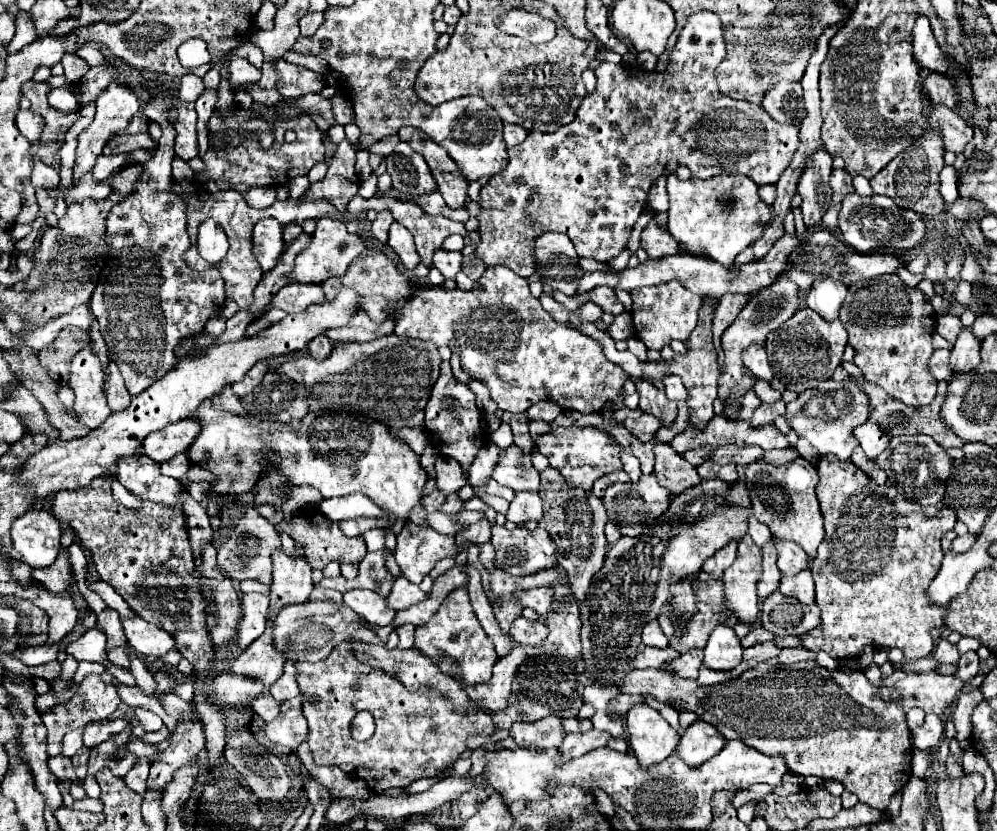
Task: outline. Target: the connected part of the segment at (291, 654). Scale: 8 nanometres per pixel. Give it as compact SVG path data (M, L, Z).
M309 601L305 605L291 605L275 619L275 647L283 651L291 661L323 661L333 651L333 647L351 639L383 645L383 639L373 629L369 629L363 617L359 617L347 605L337 605L331 601Z

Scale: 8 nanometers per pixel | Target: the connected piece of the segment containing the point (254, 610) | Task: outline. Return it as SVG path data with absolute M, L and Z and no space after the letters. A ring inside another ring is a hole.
M247 593L243 601L245 601L245 605L241 605L243 617L239 621L239 631L237 631L239 649L247 649L247 645L251 645L251 641L255 641L265 631L267 609L269 609L269 597L259 593Z

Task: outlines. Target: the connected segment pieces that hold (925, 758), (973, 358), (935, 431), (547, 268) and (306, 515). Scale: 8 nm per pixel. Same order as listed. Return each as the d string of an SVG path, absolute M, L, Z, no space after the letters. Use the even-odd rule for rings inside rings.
M913 749L913 775L917 777L925 777L925 771L929 769L931 765L931 755L927 751L917 751Z
M963 329L951 349L951 357L949 357L951 371L955 375L961 375L961 373L969 373L971 369L975 369L981 361L979 347L981 347L981 341L973 337L969 329Z
M855 381L857 385L863 385L863 389L867 389L867 395L871 397L871 419L877 421L879 425L883 425L883 429L887 429L887 435L895 437L895 435L931 435L935 437L935 441L939 441L939 445L943 445L945 449L951 447L963 447L967 441L959 439L955 433L951 433L951 429L947 429L947 425L943 423L943 419L939 417L945 393L947 393L947 383L943 381L939 385L939 393L937 397L931 401L931 405L927 407L907 407L897 399L891 399L883 389L879 389L877 385L869 383L869 381Z
M543 233L543 237L535 239L535 257L539 259L537 271L541 273L541 281L553 285L553 289L563 291L565 295L577 293L577 283L583 277L583 269L579 267L579 257L571 245L571 239L561 233Z
M313 505L299 511L291 521L277 523L275 529L277 529L277 533L287 533L289 537L293 537L297 543L301 543L305 547L305 561L311 565L311 569L323 569L329 561L359 563L367 553L367 547L365 547L365 541L361 535L359 537L347 537L339 529L339 523L323 517L323 513L319 513L319 509L315 509Z

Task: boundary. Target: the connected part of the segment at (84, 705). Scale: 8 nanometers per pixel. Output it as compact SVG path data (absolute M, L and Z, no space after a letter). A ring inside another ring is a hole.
M89 675L85 677L85 681L81 683L81 687L75 691L73 699L67 703L67 705L59 705L59 707L53 707L51 711L43 713L41 719L43 719L43 725L47 727L47 739L49 739L49 755L55 757L55 755L61 755L61 741L65 737L65 733L73 731L73 729L81 729L85 727L87 723L91 721L101 721L101 719L107 719L111 717L115 711L117 711L117 705L121 702L117 690L113 685L105 685L99 675Z

